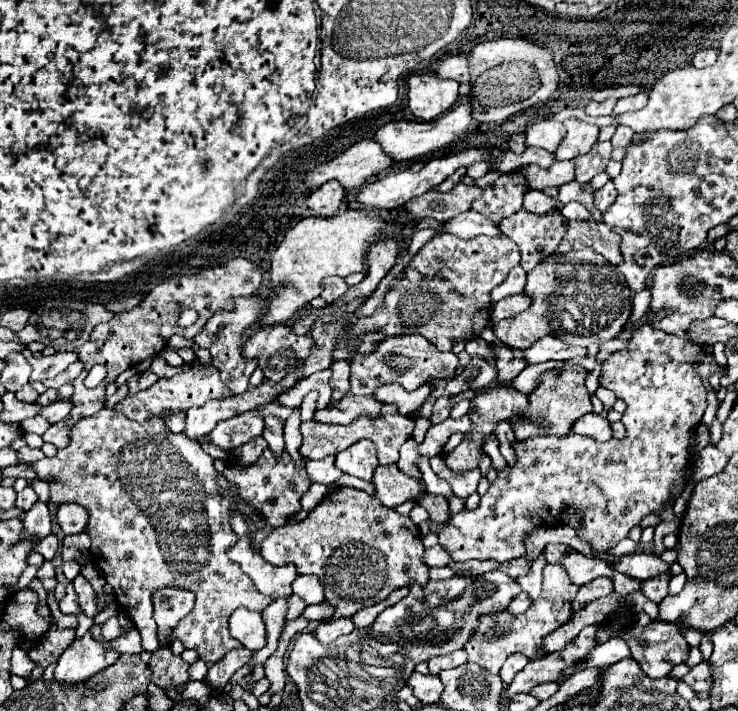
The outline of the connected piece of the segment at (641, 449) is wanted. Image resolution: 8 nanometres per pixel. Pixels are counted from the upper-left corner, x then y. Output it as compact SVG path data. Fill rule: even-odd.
M652 327L638 329L624 351L614 353L604 361L600 377L600 385L610 389L628 405L622 415L628 437L610 439L608 443L596 443L594 439L580 435L550 435L516 441L512 445L516 463L498 471L496 481L482 495L482 501L476 509L462 509L438 533L440 545L448 551L452 561L462 563L470 559L492 559L504 563L522 557L524 533L554 523L568 523L576 529L580 539L590 541L596 551L606 553L612 545L624 539L634 525L640 525L642 517L662 509L670 499L672 483L680 477L686 477L688 473L690 431L702 421L706 409L706 387L702 385L702 379L696 375L696 371L692 371L692 359L696 359L696 355L700 355L700 351L696 351L688 339L680 339ZM576 509L584 511L582 521L576 519Z

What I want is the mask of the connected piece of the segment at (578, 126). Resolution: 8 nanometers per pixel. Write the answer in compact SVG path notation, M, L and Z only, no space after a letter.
M566 119L564 127L566 127L568 133L566 133L564 141L560 143L560 147L556 151L558 161L584 155L598 141L598 127L596 125L588 125L580 119Z

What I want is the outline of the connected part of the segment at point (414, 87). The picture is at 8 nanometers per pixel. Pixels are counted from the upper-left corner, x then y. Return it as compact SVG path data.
M434 75L408 77L408 107L416 119L430 121L446 113L458 99L458 83Z

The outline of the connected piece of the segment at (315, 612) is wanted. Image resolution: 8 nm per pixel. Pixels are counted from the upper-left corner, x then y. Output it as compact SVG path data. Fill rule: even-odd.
M320 603L320 605L308 605L302 613L310 621L328 621L332 617L332 605L330 603Z

